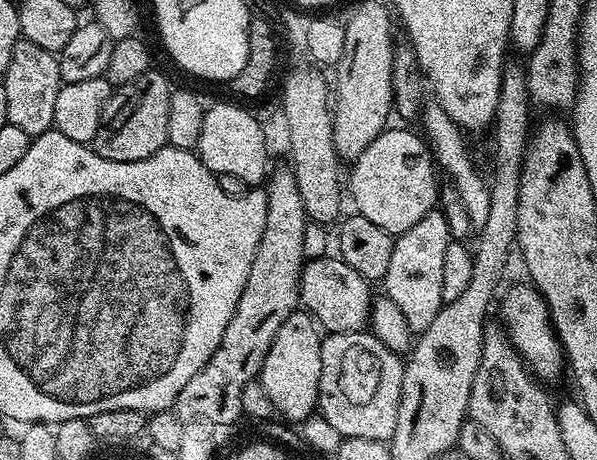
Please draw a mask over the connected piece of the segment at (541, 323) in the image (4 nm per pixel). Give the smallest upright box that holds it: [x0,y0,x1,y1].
[500,282,564,381]

